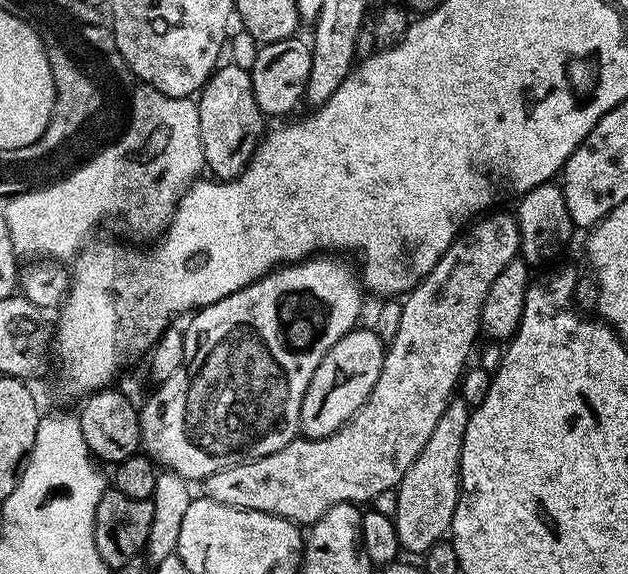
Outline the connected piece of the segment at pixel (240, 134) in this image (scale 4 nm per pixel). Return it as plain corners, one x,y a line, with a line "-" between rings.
223,62
210,76
206,86
197,96
196,102
200,113
200,141
209,174
218,181
240,177
240,173
244,173
244,169
250,164
254,150
261,143
264,134
264,126
262,127
264,116
256,105
256,93
252,89
250,72
240,69
235,63

